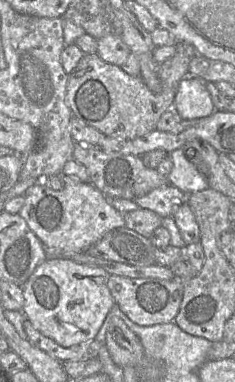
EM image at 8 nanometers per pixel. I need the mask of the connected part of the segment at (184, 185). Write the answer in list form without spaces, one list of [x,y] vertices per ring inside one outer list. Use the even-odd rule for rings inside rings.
[[[176,149],[169,153],[173,162],[173,168],[168,174],[169,183],[186,194],[193,194],[209,188],[209,185],[203,175],[197,168],[189,162],[182,149]]]

